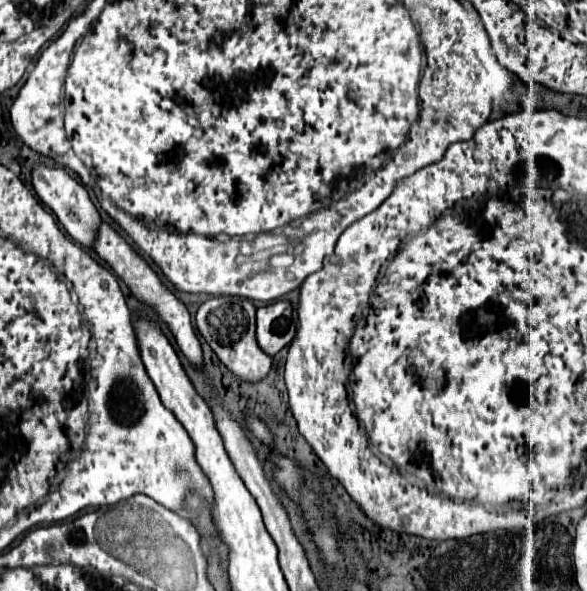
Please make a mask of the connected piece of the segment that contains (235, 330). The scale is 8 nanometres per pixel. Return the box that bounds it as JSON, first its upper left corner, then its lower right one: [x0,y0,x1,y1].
[195,296,273,382]

